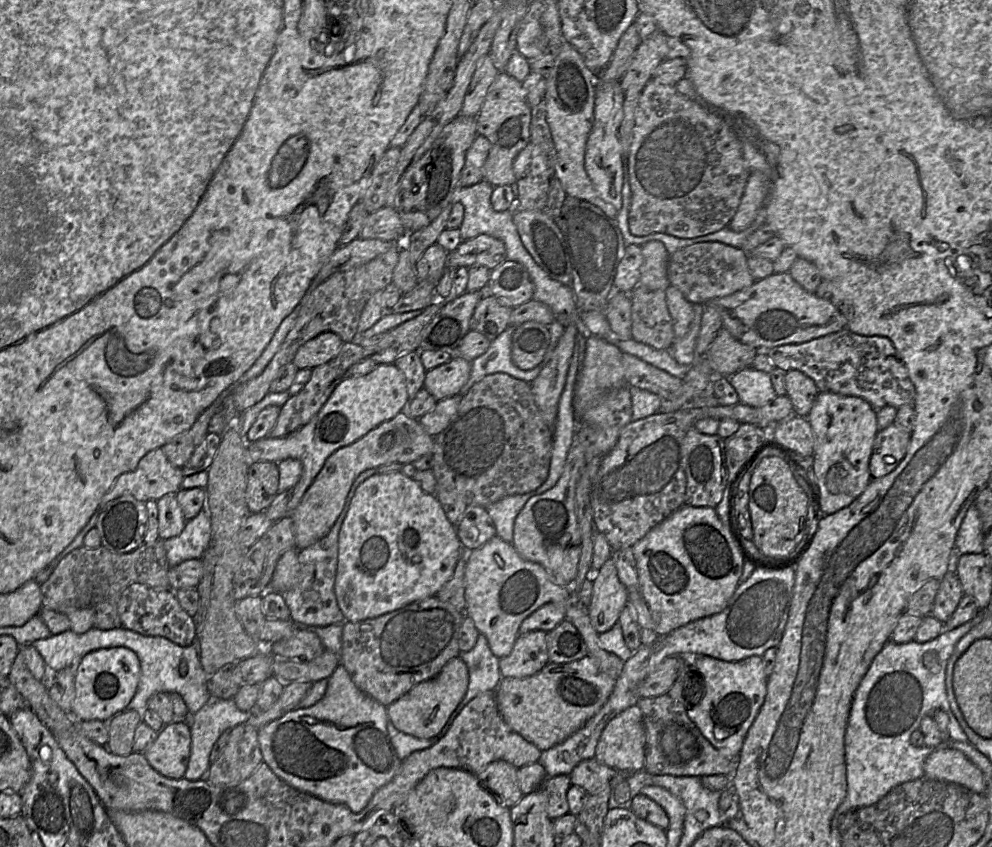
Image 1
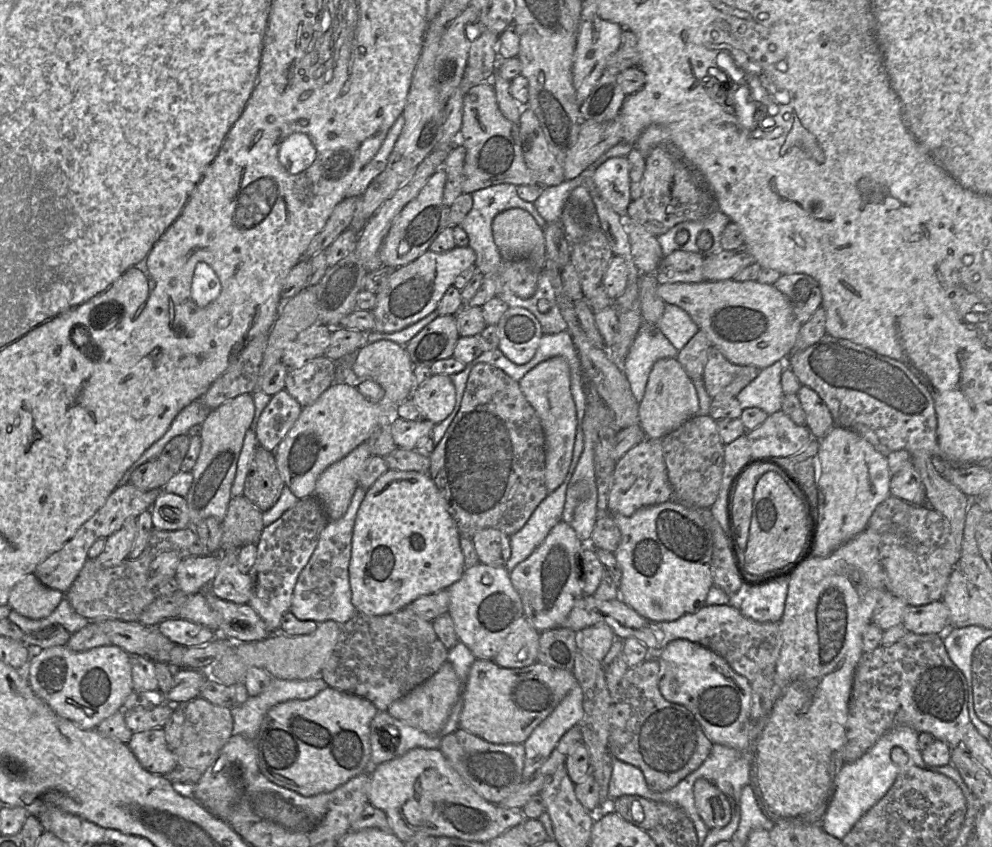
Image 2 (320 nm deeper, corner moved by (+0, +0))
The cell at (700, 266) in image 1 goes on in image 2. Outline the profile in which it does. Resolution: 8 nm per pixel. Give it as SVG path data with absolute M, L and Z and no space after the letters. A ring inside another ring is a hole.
M681 250L664 256L655 271L658 284L705 281L703 275L704 258L699 253Z

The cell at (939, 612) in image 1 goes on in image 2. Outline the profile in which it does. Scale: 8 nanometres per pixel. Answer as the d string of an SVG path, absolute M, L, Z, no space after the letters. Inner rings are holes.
M890 495L872 513L866 529L879 536L886 591L909 606L941 601L954 566L949 563L950 525L928 505L917 506Z

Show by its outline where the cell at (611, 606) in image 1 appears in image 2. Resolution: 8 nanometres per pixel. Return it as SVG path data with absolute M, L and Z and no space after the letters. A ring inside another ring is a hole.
M598 623L577 631L577 647L587 657L602 662L616 638L611 627Z

